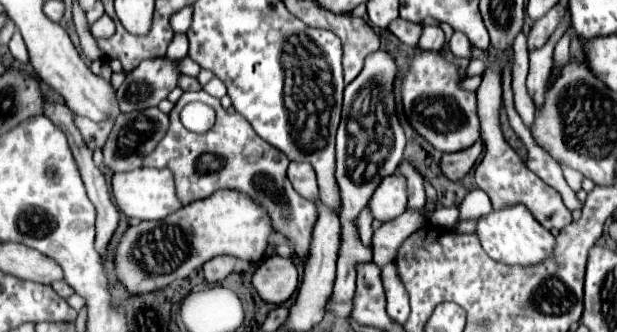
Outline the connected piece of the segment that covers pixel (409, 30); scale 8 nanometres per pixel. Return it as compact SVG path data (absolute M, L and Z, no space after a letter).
M400 17L394 23L390 23L388 29L390 29L390 33L394 33L408 47L416 47L418 39L420 39L420 33L422 33L422 25L408 23L408 21L400 19Z

